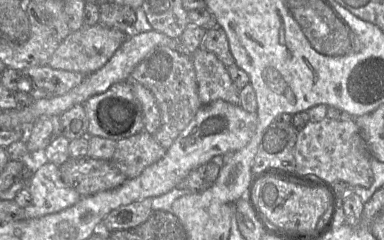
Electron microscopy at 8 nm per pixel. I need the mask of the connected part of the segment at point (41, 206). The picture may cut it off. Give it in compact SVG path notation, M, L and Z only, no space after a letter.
M46 162L28 181L32 202L24 208L24 218L33 219L60 212L76 204L81 195L68 187L61 178L59 166Z

